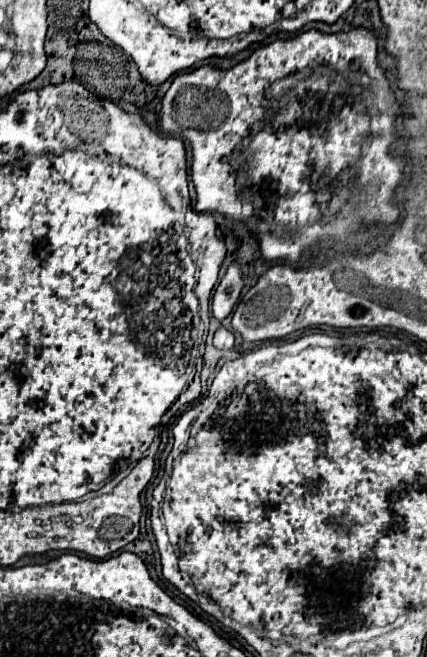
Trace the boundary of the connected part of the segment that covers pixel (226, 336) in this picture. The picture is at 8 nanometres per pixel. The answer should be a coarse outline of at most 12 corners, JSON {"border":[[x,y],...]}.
{"border":[[225,328],[215,332],[213,344],[219,350],[233,348],[233,334]]}

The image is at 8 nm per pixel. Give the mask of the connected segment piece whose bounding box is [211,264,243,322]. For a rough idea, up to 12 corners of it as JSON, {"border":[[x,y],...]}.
{"border":[[231,264],[219,282],[211,312],[221,322],[239,300],[243,278]]}

